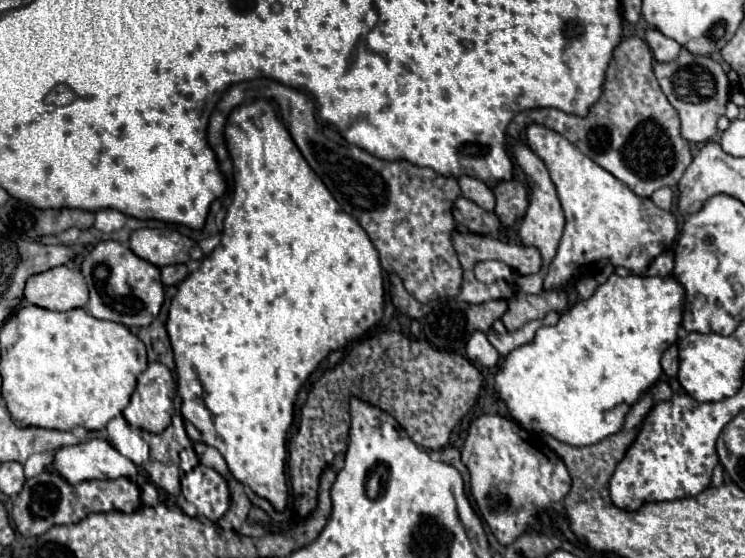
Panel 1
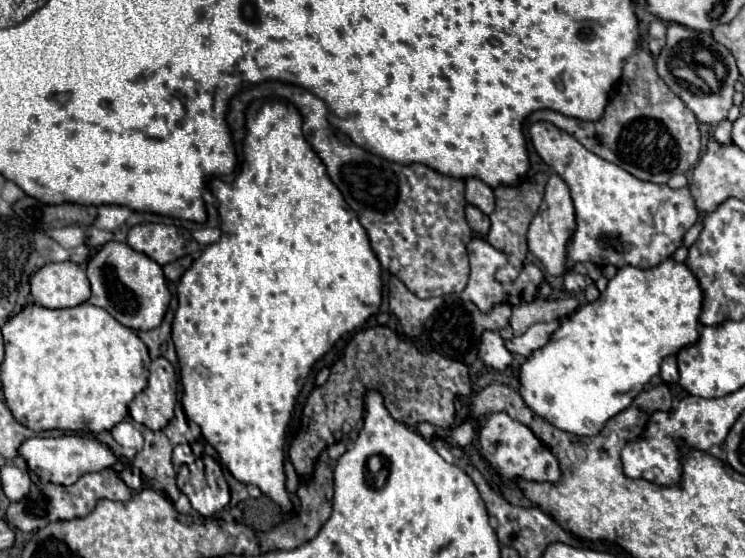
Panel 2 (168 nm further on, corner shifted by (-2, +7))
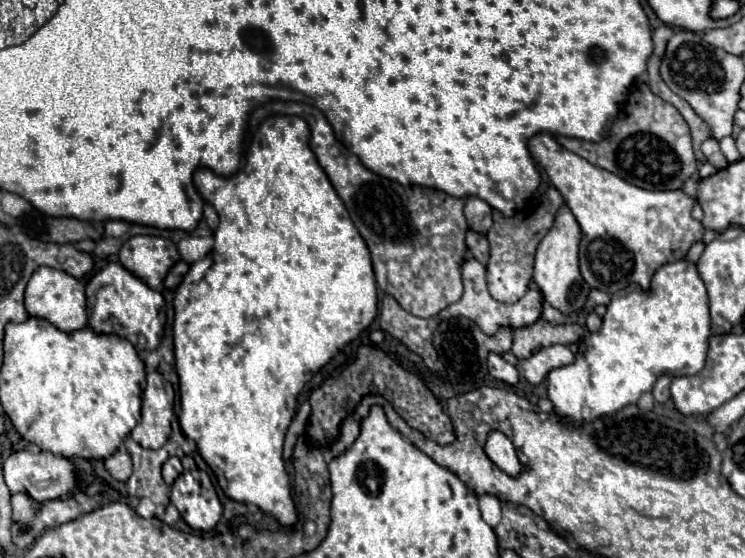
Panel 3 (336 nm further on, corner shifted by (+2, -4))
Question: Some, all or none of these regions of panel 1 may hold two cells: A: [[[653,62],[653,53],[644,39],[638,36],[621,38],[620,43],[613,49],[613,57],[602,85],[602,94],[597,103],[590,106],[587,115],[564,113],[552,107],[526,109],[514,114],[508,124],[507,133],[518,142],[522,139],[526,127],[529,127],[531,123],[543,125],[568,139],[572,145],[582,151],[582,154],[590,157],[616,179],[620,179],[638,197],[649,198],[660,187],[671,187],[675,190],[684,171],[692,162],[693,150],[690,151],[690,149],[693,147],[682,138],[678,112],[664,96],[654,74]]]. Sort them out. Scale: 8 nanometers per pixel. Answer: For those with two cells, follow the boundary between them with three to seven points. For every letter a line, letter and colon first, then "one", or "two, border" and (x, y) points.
A: one

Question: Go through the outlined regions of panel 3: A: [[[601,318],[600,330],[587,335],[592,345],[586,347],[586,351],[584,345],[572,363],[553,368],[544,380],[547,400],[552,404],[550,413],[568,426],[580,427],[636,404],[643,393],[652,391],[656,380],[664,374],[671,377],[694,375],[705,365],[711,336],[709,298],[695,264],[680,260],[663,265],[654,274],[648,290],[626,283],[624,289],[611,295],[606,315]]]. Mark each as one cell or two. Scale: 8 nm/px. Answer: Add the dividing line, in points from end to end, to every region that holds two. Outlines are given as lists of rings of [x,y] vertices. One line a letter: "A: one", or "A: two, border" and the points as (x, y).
A: one

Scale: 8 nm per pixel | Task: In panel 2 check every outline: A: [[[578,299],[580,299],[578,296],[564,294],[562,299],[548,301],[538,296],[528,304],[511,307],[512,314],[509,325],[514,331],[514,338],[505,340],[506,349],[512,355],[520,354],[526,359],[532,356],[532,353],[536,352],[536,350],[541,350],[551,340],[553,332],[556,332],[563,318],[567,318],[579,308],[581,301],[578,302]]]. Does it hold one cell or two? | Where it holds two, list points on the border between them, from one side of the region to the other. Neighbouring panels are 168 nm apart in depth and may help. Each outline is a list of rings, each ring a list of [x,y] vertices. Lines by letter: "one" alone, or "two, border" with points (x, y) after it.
A: two, border (560, 321), (553, 319), (551, 321), (533, 323), (522, 333), (514, 337)

